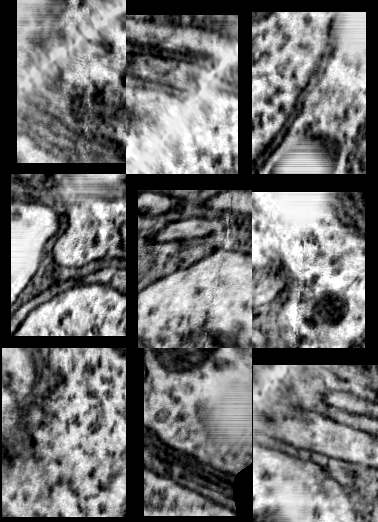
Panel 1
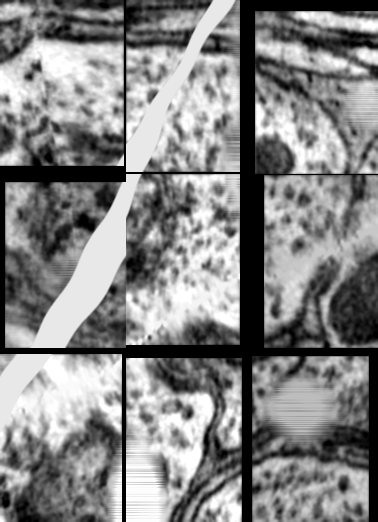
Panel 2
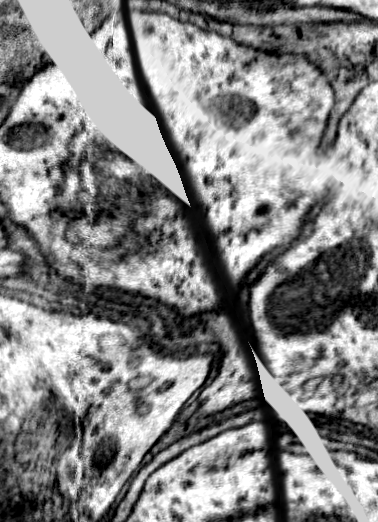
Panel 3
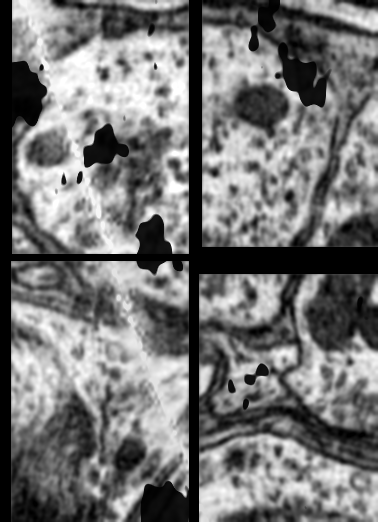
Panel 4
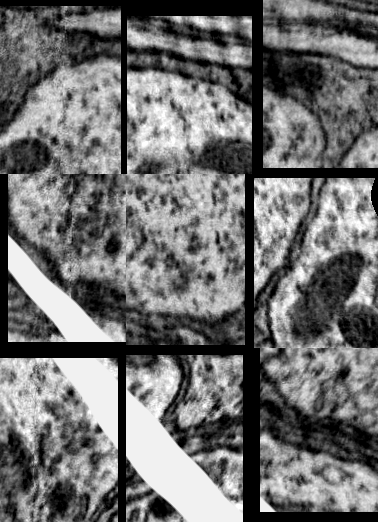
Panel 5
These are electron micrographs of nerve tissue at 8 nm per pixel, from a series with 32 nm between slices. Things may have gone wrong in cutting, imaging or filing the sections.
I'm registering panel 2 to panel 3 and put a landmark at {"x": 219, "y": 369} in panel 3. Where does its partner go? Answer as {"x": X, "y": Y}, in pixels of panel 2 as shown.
{"x": 224, "y": 401}

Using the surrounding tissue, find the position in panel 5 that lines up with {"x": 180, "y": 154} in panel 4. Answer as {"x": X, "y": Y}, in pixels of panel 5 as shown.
{"x": 143, "y": 177}

